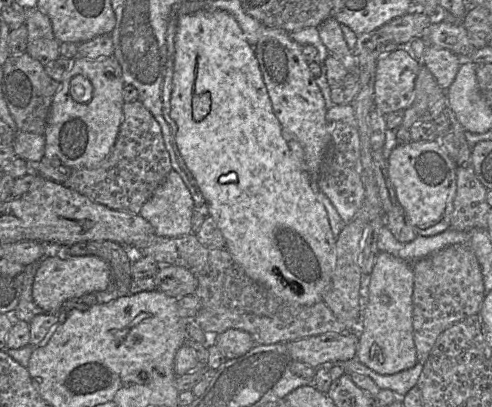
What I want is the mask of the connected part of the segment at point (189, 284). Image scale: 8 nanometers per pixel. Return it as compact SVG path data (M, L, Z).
M161 265L154 275L154 280L156 290L174 298L192 295L198 286L198 280L194 274L177 265Z

